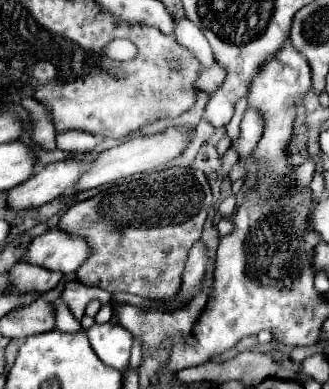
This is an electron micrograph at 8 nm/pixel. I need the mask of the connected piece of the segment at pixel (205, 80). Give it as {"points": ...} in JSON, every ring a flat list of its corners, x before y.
{"points":[[217,62,209,69,201,71,195,87,201,92,211,94,223,84,226,77,226,71]]}

